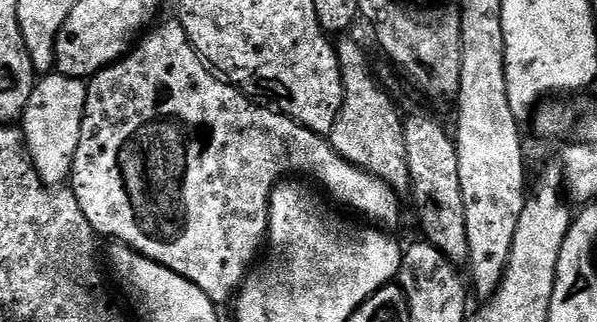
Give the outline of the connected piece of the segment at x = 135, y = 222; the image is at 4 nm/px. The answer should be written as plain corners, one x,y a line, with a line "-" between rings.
178,20
161,22
154,28
148,29
140,37
130,54
120,58
113,65
106,66
100,74
96,74
87,82
87,103
81,124
81,140
77,140
77,152
73,156
69,189
77,196
77,204
81,204
81,212
85,212
85,220
89,220
96,235
103,237
104,234
107,238
115,238
111,240
129,246
149,260
177,272
177,276
185,276
185,280
197,284
197,288
201,288
201,292
205,292
205,296
209,296
211,302
222,304
227,301
230,303
238,295
239,287
247,277
249,268
256,265
267,242
267,217
271,207
271,193
288,176
302,176
304,179
316,178
327,189
327,194
333,201
348,206
353,213
360,214
363,218
368,218
371,221
368,223
376,227
391,228
387,226
398,224
400,195
395,189
377,176
349,164
349,160
339,155
324,135
314,134
309,128
305,128
299,122
294,122
292,118
287,117
278,109
266,110
265,107
258,106
255,100
244,94
238,86
224,80
218,73
209,69

